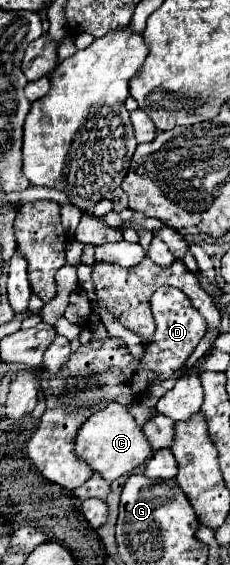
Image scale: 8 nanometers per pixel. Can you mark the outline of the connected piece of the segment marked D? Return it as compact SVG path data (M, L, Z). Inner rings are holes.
M162 286L152 294L150 306L156 322L156 332L144 348L142 358L134 358L128 346L122 344L122 340L112 338L104 344L80 346L68 356L68 362L64 362L64 370L60 370L60 374L40 374L40 386L46 398L46 412L42 414L40 426L28 440L26 448L30 460L46 480L66 490L76 490L78 486L88 482L92 476L92 468L76 458L74 450L74 440L80 426L84 424L84 418L96 414L110 402L130 406L144 392L150 392L158 378L168 380L172 376L180 376L186 360L202 340L206 322L182 290ZM66 402L72 404L68 406Z

